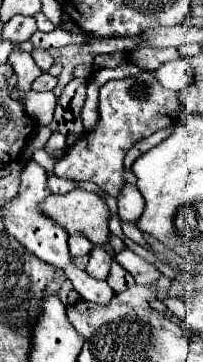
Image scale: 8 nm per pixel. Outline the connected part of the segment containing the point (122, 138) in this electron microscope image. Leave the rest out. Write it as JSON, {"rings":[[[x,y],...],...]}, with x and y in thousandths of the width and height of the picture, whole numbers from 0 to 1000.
{"rings":[[[700,199],[680,215],[552,221],[493,243],[483,348],[463,365],[414,365],[394,387],[335,409],[325,431],[276,448],[266,481],[335,497],[433,497],[483,508],[532,541],[581,541],[611,508],[611,431],[700,381],[768,359],[867,343],[867,309],[887,309],[887,260],[808,243],[759,199]]]}

